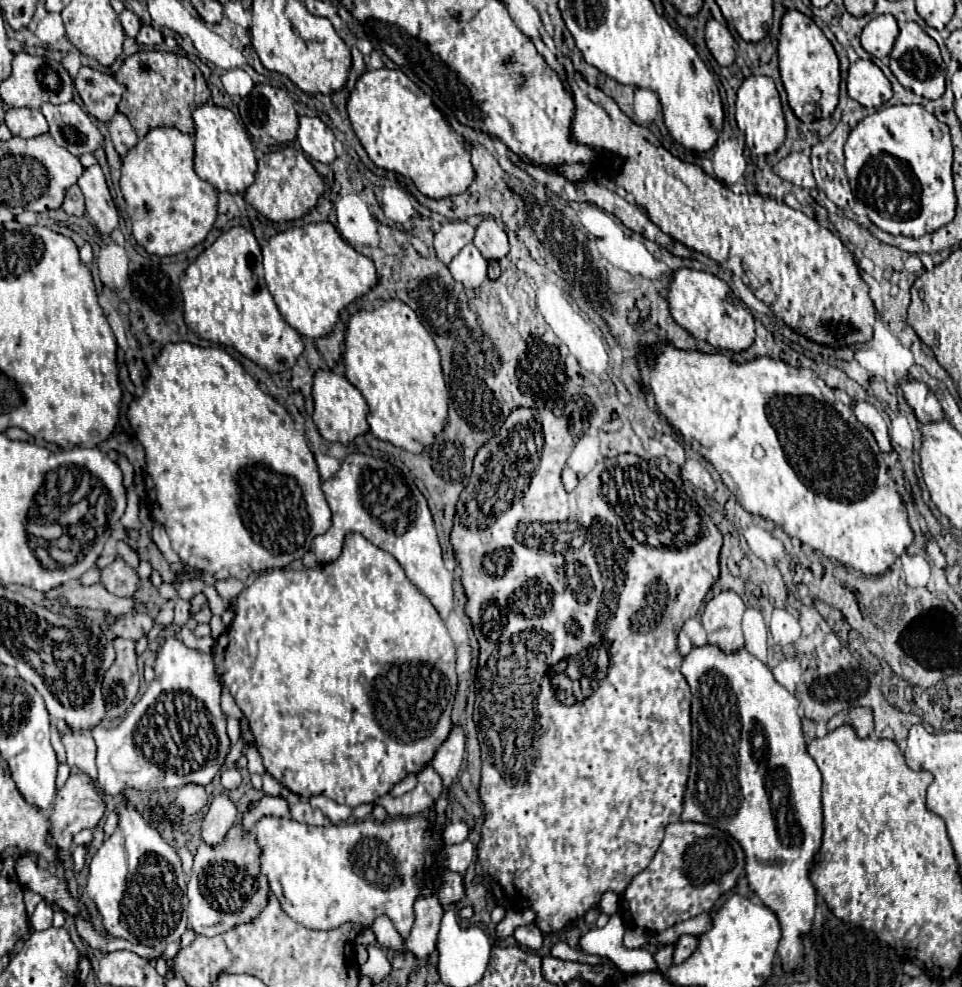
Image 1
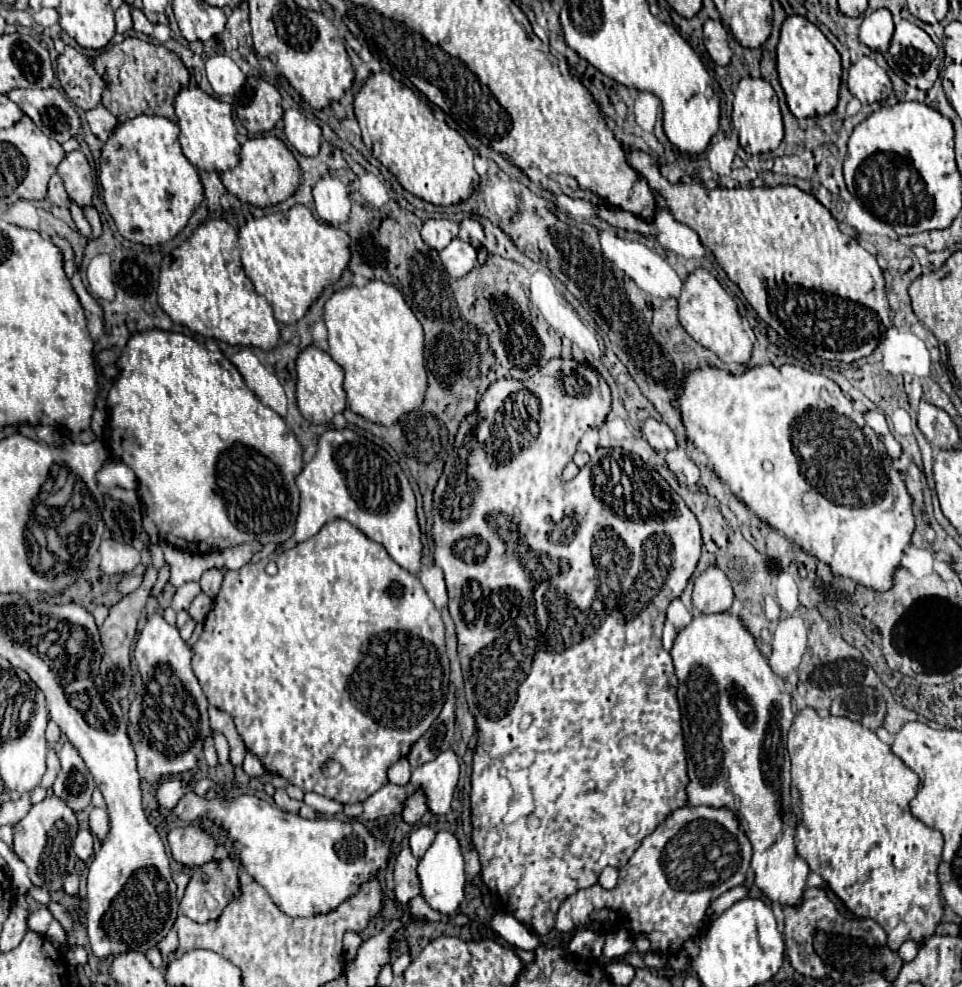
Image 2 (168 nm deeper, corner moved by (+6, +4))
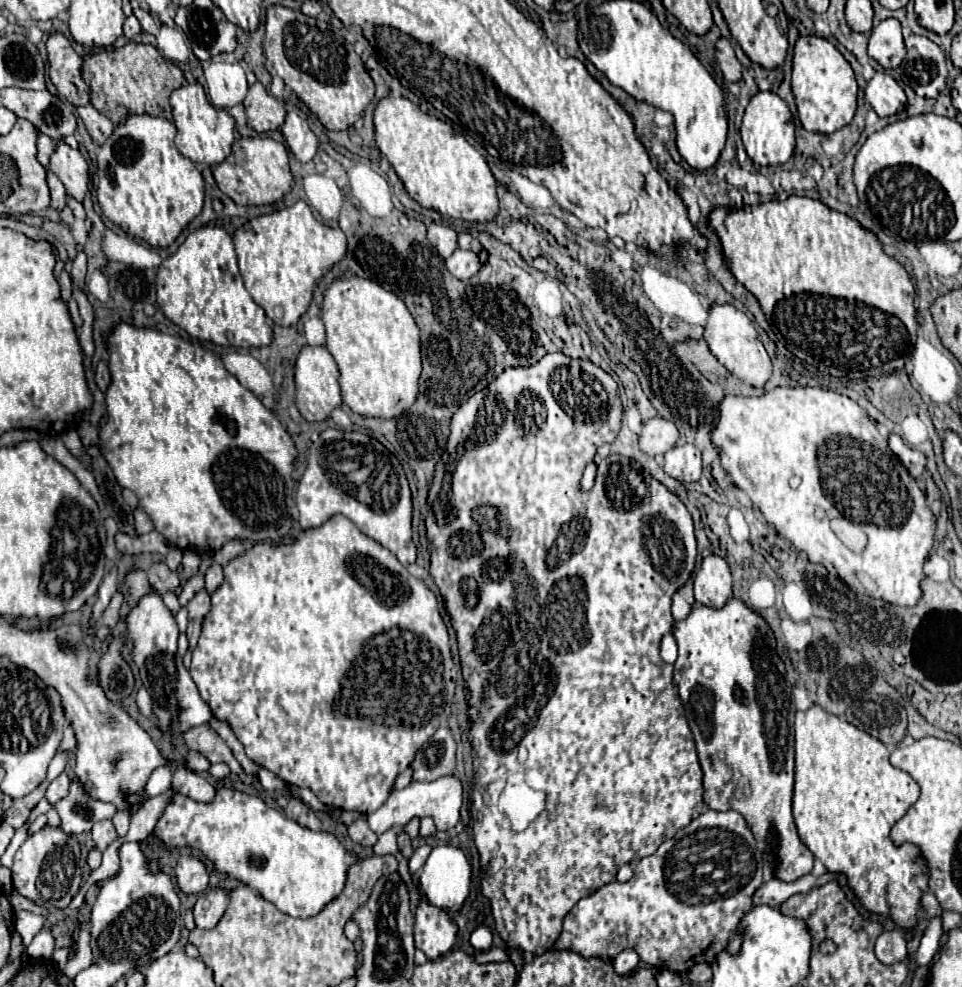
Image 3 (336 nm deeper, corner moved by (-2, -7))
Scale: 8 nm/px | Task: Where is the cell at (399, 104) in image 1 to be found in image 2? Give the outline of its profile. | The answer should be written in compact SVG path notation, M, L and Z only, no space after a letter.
M381 71L381 73L369 75L369 79L365 79L359 93L355 95L353 107L361 127L363 143L367 145L371 155L377 161L381 161L397 177L403 189L407 189L415 197L433 205L453 205L467 199L471 191L479 185L479 175L473 167L473 151L467 145L467 141L455 129L447 127L445 121L437 121L429 105L417 93L413 93L407 85L393 79L389 73Z

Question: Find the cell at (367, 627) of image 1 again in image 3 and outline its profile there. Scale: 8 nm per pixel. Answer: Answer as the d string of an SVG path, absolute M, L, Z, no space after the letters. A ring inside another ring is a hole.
M341 514L331 516L319 528L301 530L297 540L291 544L273 544L271 540L259 542L253 544L253 548L243 556L229 560L229 564L223 568L223 584L211 594L211 610L211 616L207 614L203 618L199 644L193 650L191 660L191 678L195 680L201 698L211 706L211 712L217 720L223 720L231 726L237 740L245 746L245 754L255 764L275 772L291 786L311 788L327 806L359 810L363 814L375 812L389 798L397 774L411 764L419 746L423 746L423 742L427 742L437 726L441 726L451 714L455 666L449 650L449 634L437 610L435 594L421 580L411 576L409 570L395 558L395 554L365 536L351 520ZM355 560L365 560L365 564L361 562L361 566L353 566ZM367 560L373 560L373 564L367 566Z

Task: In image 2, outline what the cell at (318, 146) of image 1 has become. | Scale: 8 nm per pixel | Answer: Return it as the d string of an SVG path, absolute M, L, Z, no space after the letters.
M287 109L283 115L283 131L287 135L287 141L301 153L315 157L321 149L321 127L313 121L309 121L301 111Z

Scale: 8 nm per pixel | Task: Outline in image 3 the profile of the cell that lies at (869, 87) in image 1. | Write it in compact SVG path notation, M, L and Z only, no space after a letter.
M877 72L865 88L865 98L879 116L893 116L905 110L907 96L903 88L885 72Z

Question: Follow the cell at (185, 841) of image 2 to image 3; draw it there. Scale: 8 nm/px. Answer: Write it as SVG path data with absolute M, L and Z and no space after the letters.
M181 856L175 866L175 880L181 892L201 894L209 888L209 874L201 860L191 856Z

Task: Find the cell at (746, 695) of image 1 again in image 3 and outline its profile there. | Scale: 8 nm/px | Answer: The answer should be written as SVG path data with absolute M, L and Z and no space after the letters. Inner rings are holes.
M729 598L723 608L695 606L691 608L685 620L673 624L673 636L679 646L679 658L675 662L673 684L679 690L683 700L689 728L695 736L699 760L703 766L703 800L711 810L737 810L745 816L751 832L759 842L765 842L769 828L777 832L777 860L779 866L775 870L775 878L783 882L795 882L803 874L809 874L813 868L813 854L801 842L793 814L791 814L791 798L793 798L793 720L795 706L791 706L791 684L785 678L783 660L775 650L775 636L771 626L765 622L761 614L747 608L739 598ZM723 750L727 754L727 762L719 762L715 752Z

